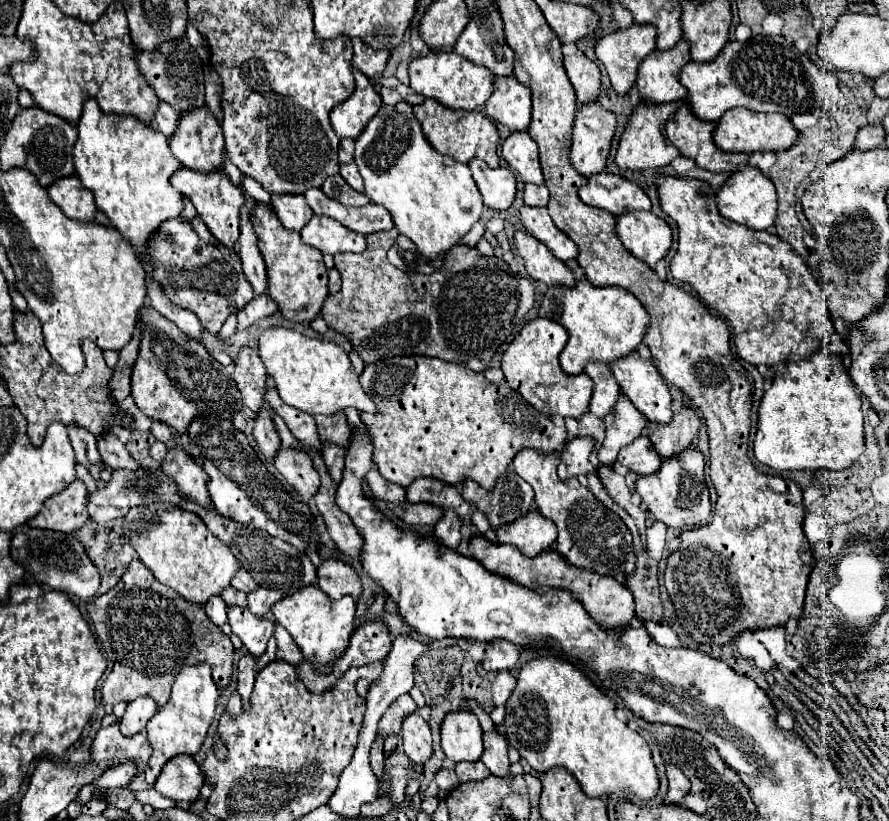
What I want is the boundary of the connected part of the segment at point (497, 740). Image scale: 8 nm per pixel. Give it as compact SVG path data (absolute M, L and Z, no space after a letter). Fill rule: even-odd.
M484 732L484 754L480 758L484 766L492 772L492 776L508 778L510 776L510 760L506 750L506 738L500 732Z

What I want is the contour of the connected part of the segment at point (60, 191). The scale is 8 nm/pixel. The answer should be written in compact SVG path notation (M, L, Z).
M64 176L56 184L48 186L48 194L60 210L74 220L92 222L96 214L96 204L92 204L92 192L88 192L76 176Z

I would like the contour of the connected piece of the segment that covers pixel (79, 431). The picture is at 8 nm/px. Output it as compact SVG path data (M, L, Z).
M68 424L68 434L72 448L76 452L76 462L86 466L92 478L98 480L98 474L102 470L102 460L96 450L96 436L78 424Z

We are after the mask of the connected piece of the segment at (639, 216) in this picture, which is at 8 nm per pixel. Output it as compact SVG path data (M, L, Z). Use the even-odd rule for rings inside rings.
M626 212L616 218L616 232L622 244L648 266L664 258L672 246L668 222L652 212Z

